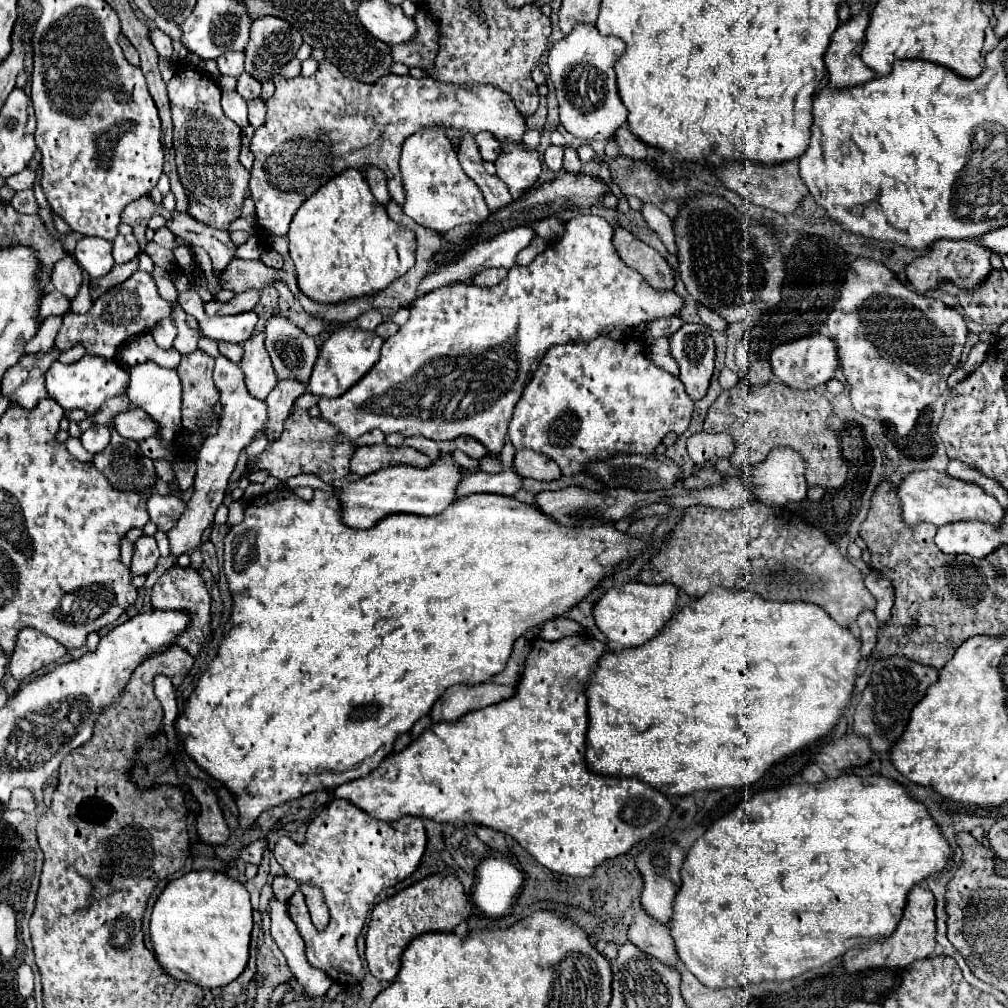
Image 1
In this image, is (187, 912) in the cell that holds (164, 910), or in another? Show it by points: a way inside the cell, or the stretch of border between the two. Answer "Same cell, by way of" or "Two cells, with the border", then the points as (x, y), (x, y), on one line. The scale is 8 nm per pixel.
Same cell, by way of (175, 911)

